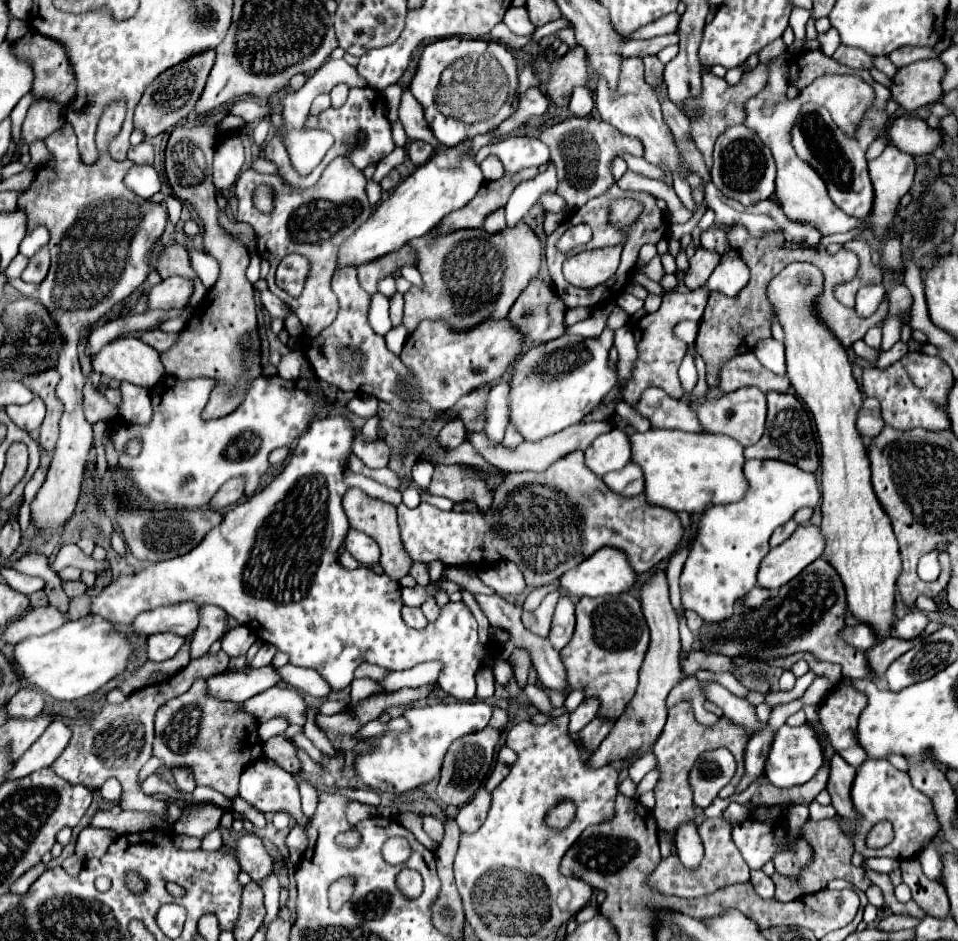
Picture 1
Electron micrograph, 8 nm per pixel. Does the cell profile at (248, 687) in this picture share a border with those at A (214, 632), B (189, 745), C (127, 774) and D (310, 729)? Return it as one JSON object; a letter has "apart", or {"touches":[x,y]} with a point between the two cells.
{"A":"apart","B":{"touches":[219,697]},"C":{"touches":[216,675]},"D":"apart"}

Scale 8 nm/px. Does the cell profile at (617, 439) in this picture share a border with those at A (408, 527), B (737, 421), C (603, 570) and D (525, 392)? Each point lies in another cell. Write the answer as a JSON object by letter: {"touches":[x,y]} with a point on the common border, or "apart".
{"A":{"touches":[589,467]},"B":"apart","C":"apart","D":"apart"}

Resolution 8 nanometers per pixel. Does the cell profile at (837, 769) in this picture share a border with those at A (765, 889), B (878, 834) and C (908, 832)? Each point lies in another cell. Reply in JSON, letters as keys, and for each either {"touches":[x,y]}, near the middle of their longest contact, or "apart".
{"A":"apart","B":"apart","C":{"touches":[849,800]}}

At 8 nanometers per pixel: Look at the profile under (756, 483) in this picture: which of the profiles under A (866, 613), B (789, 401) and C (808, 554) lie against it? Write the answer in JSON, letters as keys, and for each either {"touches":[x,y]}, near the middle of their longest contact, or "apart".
{"A":{"touches":[819,487]},"B":{"touches":[783,461]},"C":{"touches":[760,566]}}

